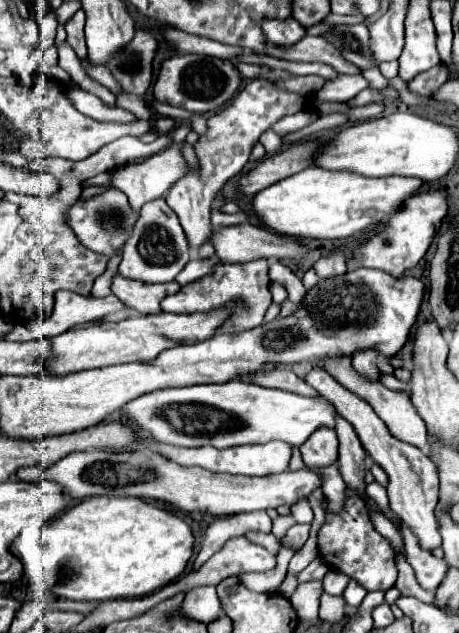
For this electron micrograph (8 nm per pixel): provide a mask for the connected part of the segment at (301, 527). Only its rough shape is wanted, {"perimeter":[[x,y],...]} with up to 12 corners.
{"perimeter":[[294,524],[286,530],[280,546],[300,550],[308,540],[310,524]]}

